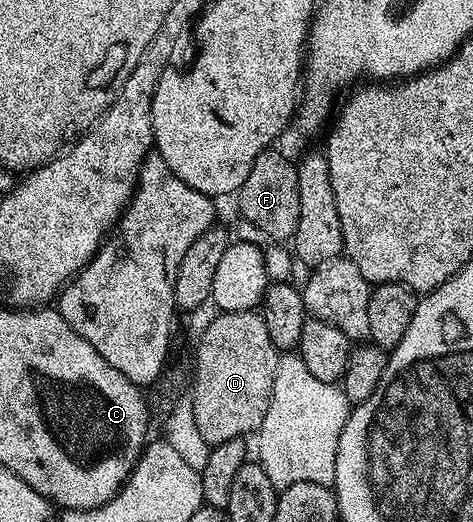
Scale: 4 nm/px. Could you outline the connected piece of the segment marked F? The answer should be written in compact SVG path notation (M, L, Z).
M275 147L264 149L262 153L255 155L255 163L251 163L251 175L247 175L247 179L241 184L235 200L241 208L240 216L253 224L261 232L262 238L288 242L299 223L299 179L296 164L288 161Z

